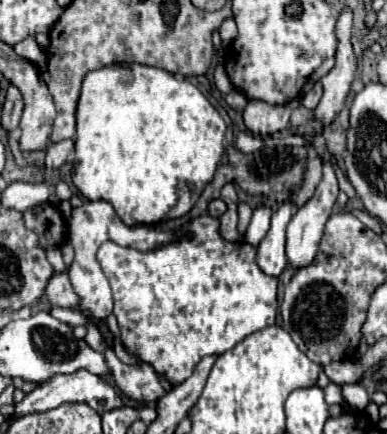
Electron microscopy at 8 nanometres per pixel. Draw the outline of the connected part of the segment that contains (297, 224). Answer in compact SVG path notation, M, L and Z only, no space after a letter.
M329 162L323 164L323 180L319 182L313 198L297 210L297 214L291 218L289 226L287 226L287 244L285 244L285 254L287 254L287 262L293 270L301 270L301 268L307 268L317 252L319 252L319 242L323 238L323 230L325 230L325 224L333 212L333 204L337 200L337 194L339 194L339 188L337 188L337 178L335 178L335 172L331 168Z

